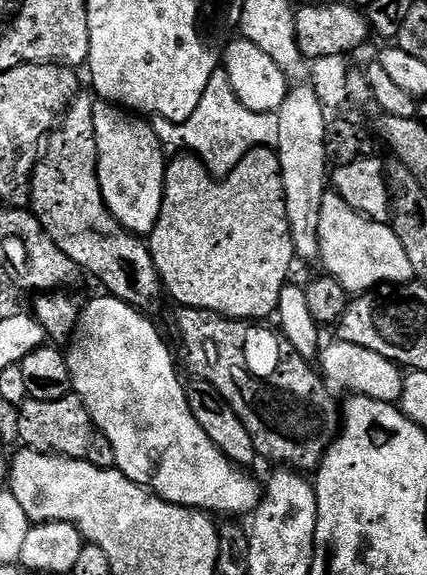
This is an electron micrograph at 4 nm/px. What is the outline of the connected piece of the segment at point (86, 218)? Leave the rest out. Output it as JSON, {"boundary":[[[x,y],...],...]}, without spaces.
{"boundary":[[[84,96],[73,99],[68,112],[47,138],[42,156],[35,162],[30,209],[53,243],[85,274],[93,273],[111,296],[129,305],[145,307],[162,294],[160,272],[156,270],[152,250],[137,234],[128,232],[104,202],[96,174],[94,101],[91,96]]]}

